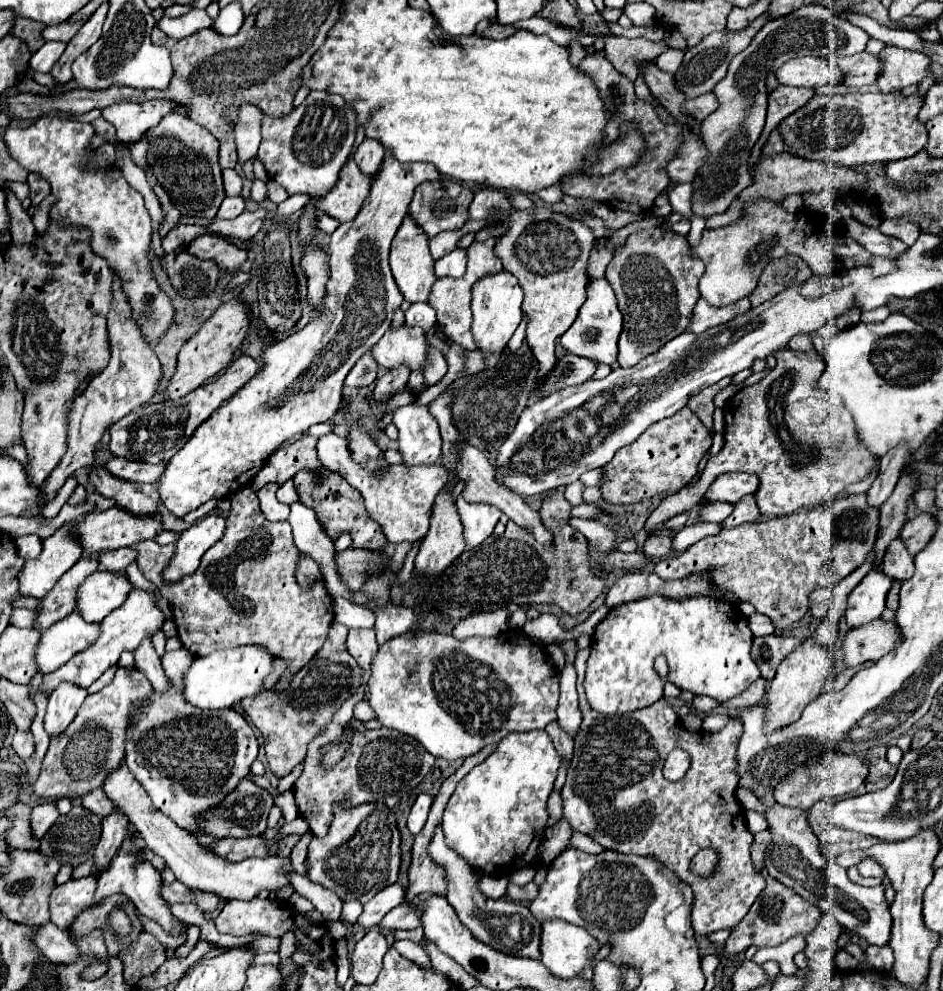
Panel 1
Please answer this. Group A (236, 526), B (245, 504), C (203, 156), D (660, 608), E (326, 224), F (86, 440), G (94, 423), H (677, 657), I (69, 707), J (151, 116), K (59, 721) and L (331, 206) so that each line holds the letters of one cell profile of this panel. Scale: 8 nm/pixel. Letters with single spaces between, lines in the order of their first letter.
A B
C
D H
E
F G
I K
J
L

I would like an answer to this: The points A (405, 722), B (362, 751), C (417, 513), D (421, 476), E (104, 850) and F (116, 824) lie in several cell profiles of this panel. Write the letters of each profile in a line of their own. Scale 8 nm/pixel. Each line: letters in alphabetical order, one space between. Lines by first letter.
A
B
C D
E F

